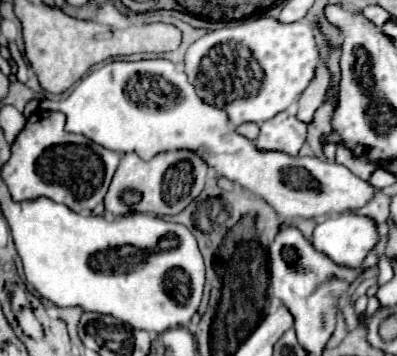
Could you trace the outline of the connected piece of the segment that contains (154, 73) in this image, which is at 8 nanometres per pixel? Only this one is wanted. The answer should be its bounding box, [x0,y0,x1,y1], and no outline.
[40,58,376,218]

